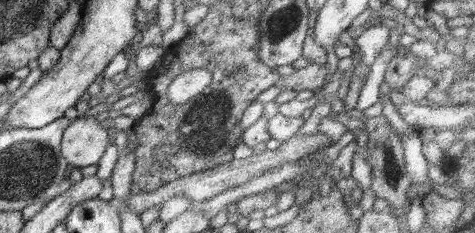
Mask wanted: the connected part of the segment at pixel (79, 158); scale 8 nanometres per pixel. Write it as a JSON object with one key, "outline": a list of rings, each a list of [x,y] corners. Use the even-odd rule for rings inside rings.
{"outline":[[[78,116],[62,135],[60,153],[71,169],[95,165],[107,148],[109,133],[97,116]]]}

